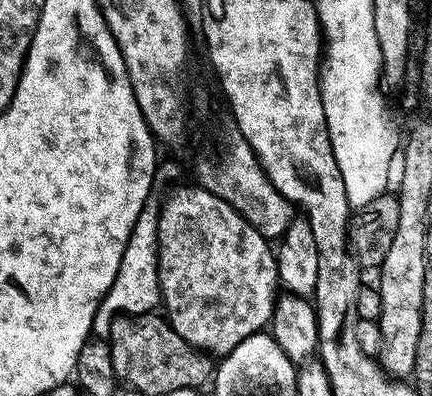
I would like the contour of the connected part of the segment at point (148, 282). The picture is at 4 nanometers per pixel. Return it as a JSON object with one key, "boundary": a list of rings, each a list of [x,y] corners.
{"boundary":[[[151,197],[144,205],[140,217],[136,217],[134,228],[128,237],[128,245],[124,249],[124,257],[120,257],[120,269],[116,273],[116,281],[112,281],[108,293],[98,306],[96,327],[99,332],[109,332],[111,321],[118,315],[145,315],[157,308],[154,306],[159,306],[162,297],[162,290],[158,284],[159,212],[159,200]]]}

